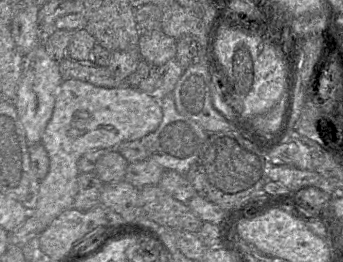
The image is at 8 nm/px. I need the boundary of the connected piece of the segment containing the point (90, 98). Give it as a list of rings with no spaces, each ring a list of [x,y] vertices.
[[[77,79],[63,80],[40,142],[49,156],[49,171],[40,181],[38,203],[30,214],[48,226],[61,213],[73,208],[78,193],[79,159],[92,150],[116,149],[126,141],[141,140],[159,127],[162,116],[156,94],[126,84],[105,88]]]

